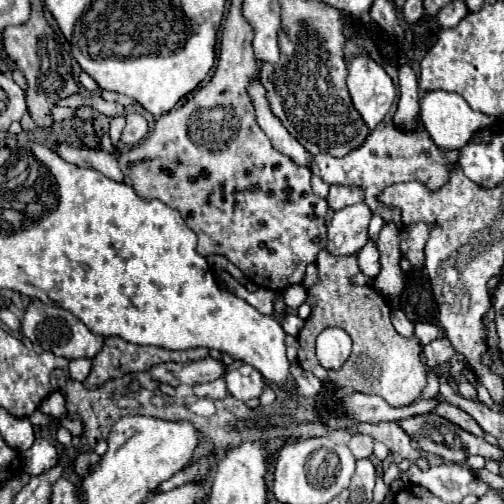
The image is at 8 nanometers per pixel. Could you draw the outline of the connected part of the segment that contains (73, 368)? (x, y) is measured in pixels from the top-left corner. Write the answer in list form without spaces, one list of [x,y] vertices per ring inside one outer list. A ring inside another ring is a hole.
[[[92,358],[72,360],[72,362],[70,362],[70,368],[68,368],[70,376],[72,376],[74,380],[80,380],[80,382],[84,382],[84,380],[88,378],[88,372],[90,372],[90,370],[92,370]]]

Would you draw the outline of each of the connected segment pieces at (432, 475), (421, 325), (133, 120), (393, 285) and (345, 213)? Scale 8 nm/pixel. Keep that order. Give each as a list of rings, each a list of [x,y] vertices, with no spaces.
[[[412,464],[402,474],[402,480],[408,486],[420,484],[428,488],[444,502],[460,502],[468,494],[484,496],[488,492],[488,486],[478,476],[474,476],[466,464],[440,464],[428,468],[428,472]]]
[[[416,322],[416,324],[414,324],[414,334],[420,338],[422,344],[428,344],[428,342],[432,342],[434,338],[440,336],[438,328],[436,328],[434,324],[426,324],[426,322]]]
[[[128,114],[126,116],[126,128],[122,132],[120,142],[132,146],[132,144],[140,142],[146,136],[146,132],[148,132],[148,124],[146,124],[144,116],[140,116],[140,114]]]
[[[384,222],[376,248],[380,252],[380,274],[374,278],[374,288],[384,296],[398,296],[404,288],[400,270],[400,226]]]
[[[360,202],[336,210],[328,224],[328,250],[332,254],[356,254],[368,240],[368,224],[372,212]]]

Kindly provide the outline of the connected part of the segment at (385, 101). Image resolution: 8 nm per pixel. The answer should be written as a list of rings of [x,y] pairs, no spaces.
[[[356,54],[350,60],[348,90],[356,110],[362,114],[370,130],[384,120],[396,98],[392,78],[374,58],[364,54]]]

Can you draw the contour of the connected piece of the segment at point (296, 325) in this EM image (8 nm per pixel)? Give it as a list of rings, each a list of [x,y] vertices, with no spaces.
[[[286,312],[286,314],[282,316],[282,328],[284,328],[286,334],[298,336],[298,332],[300,332],[302,326],[304,326],[304,320],[302,320],[300,316],[296,316],[296,314],[292,314],[292,312]]]

